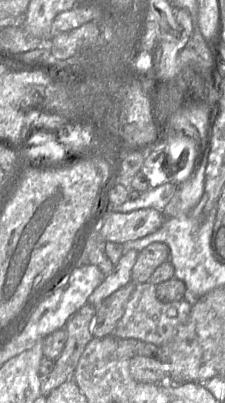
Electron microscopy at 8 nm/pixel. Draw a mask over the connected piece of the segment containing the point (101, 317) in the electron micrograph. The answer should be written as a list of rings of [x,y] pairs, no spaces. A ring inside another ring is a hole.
[[[130,281],[105,298],[100,304],[94,305],[96,312],[90,323],[90,332],[93,337],[102,338],[113,335],[124,314],[126,303],[137,284],[139,283]]]

